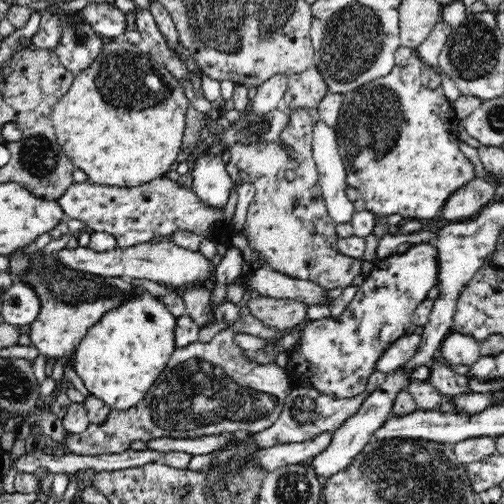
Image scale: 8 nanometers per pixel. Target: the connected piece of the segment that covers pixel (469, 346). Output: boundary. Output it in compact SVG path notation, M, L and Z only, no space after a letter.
M452 330L443 338L439 356L448 365L471 366L481 356L479 341L467 334Z

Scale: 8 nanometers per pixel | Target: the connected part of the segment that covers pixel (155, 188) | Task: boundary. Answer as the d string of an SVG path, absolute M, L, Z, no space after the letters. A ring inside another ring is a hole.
M165 176L132 187L102 186L88 180L73 181L55 201L66 218L82 221L90 233L111 234L120 248L169 239L175 232L188 231L216 243L221 242L228 250L234 247L231 236L238 233L238 230L221 223L224 207L206 206L190 187Z

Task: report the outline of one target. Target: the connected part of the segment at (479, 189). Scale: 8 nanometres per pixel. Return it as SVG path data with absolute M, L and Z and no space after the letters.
M460 140L460 151L474 166L474 178L468 181L458 190L452 191L440 208L439 217L451 221L474 218L486 204L494 200L495 185L490 181L490 177L484 170L484 165L480 161L478 150Z

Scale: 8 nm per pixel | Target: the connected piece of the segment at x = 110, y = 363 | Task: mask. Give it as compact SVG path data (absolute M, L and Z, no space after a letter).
M132 284L132 298L126 298L120 306L108 310L96 324L90 326L84 338L75 350L75 363L73 369L80 376L89 394L93 394L103 400L111 409L126 410L133 407L144 394L150 390L150 386L166 369L167 363L175 350L175 328L177 318L168 310L168 307L147 290Z

